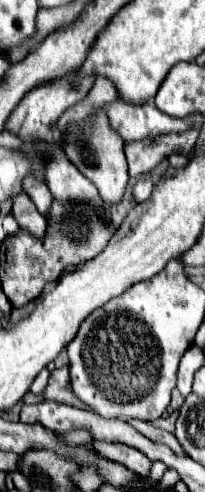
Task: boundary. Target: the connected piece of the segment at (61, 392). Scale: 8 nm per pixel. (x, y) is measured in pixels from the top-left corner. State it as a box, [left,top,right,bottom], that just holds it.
[42,366,86,408]

